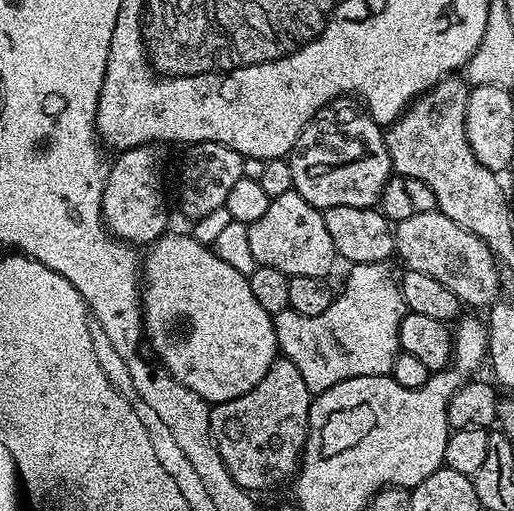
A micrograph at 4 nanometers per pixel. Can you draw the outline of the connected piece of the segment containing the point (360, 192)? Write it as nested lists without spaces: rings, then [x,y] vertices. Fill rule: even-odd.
[[[291,150],[286,157],[290,166],[290,174],[294,174],[292,187],[295,192],[302,194],[306,202],[318,209],[333,208],[334,206],[358,206],[359,208],[376,208],[389,176],[393,175],[392,163],[388,152],[374,152],[372,158],[360,160],[352,164],[346,172],[338,170],[316,170],[308,168],[304,160],[304,150]]]

